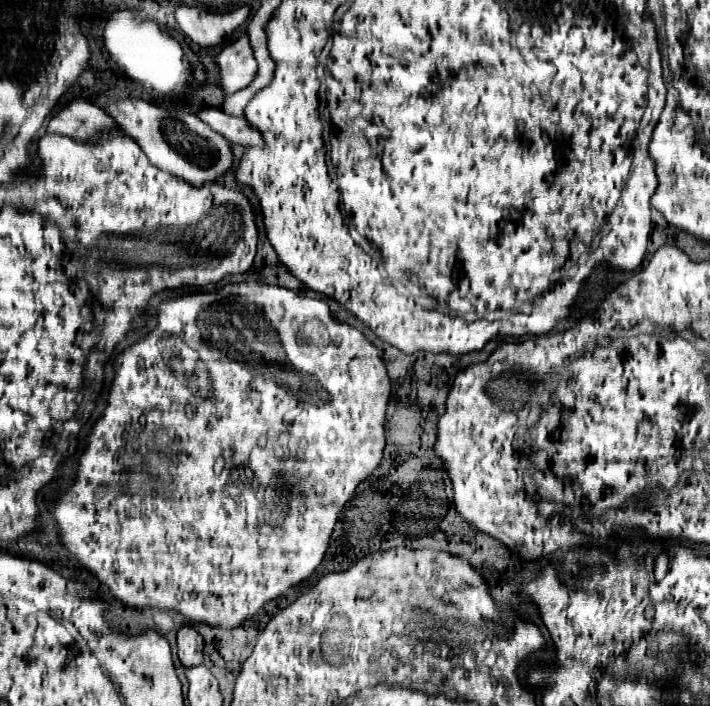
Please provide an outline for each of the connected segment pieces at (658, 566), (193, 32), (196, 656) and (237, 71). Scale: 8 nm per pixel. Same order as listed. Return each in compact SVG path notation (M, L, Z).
M660 553L657 560L654 561L654 575L659 581L666 575L669 566L669 556L667 553Z
M179 6L175 10L177 24L181 32L199 46L219 46L227 36L235 32L239 24L243 24L250 15L250 8L243 6L227 14L207 12L195 6Z
M183 624L177 632L177 656L181 660L183 666L193 666L193 664L201 664L203 662L203 638L201 634L191 626L191 624Z
M241 36L235 42L227 44L213 58L213 62L219 72L217 86L225 96L249 86L249 80L253 80L253 76L257 74L257 62L253 58L247 36Z

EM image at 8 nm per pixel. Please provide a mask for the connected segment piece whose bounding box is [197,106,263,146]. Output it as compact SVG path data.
M201 106L197 116L209 124L215 132L225 136L231 144L241 144L241 146L261 146L261 134L255 132L243 118L227 116L215 106Z

